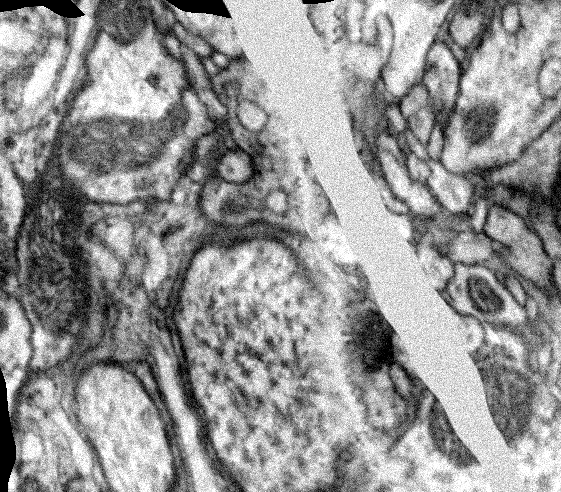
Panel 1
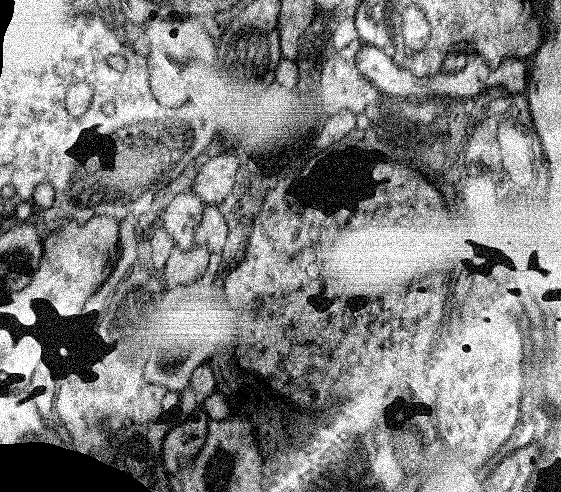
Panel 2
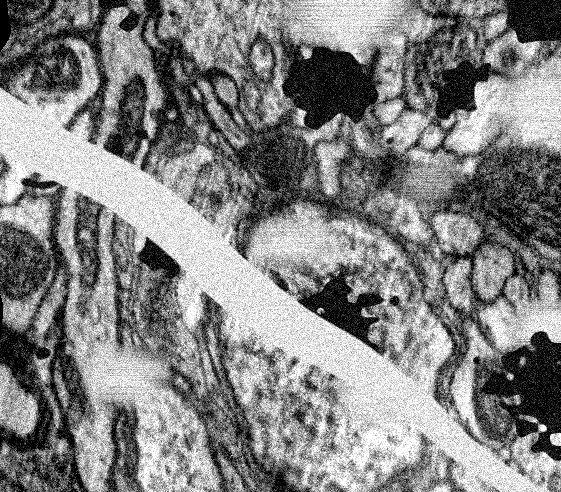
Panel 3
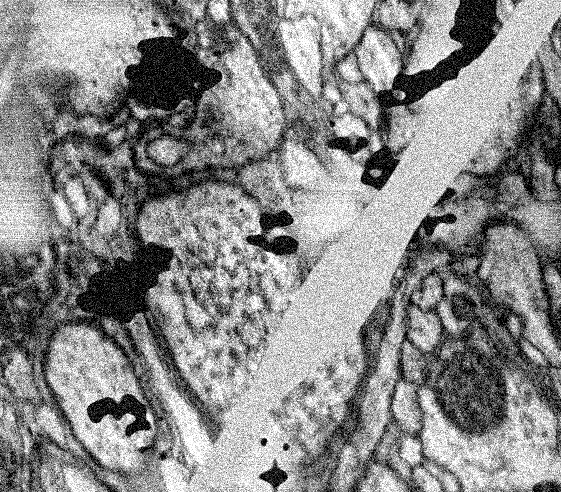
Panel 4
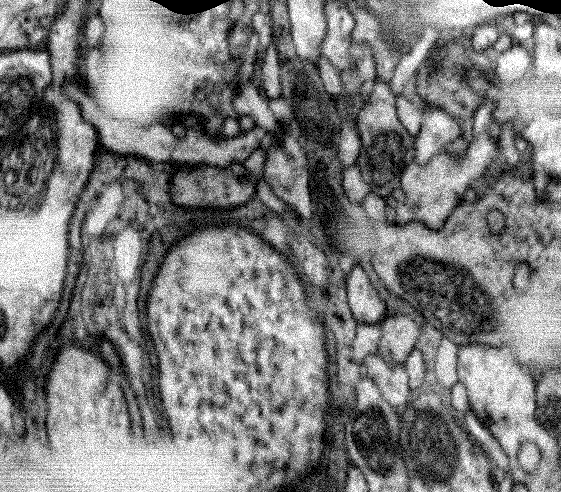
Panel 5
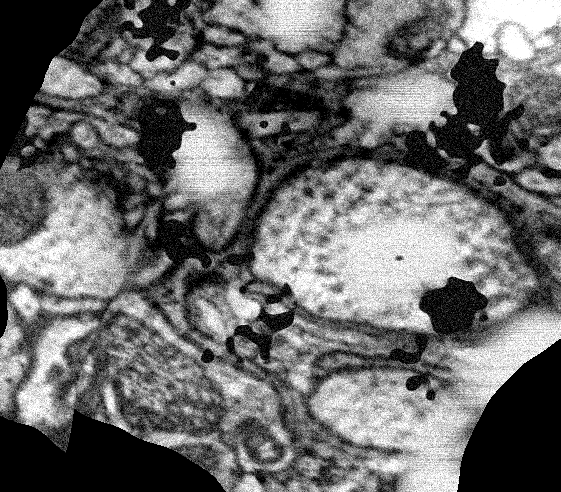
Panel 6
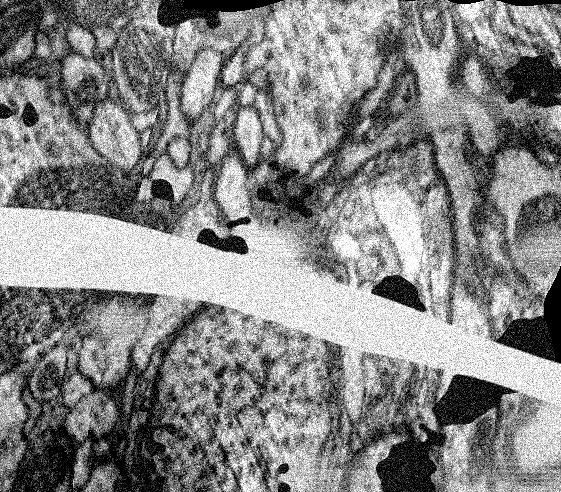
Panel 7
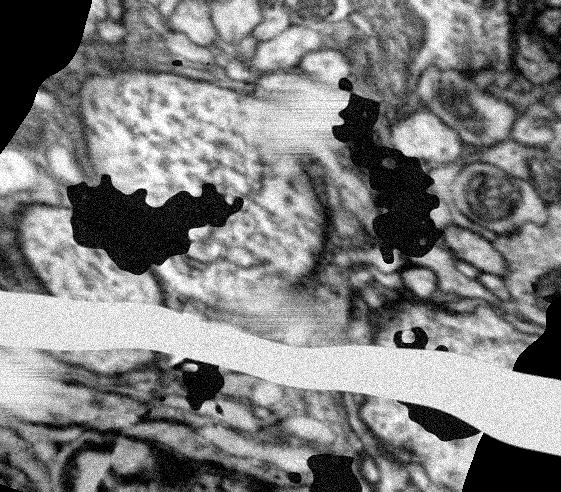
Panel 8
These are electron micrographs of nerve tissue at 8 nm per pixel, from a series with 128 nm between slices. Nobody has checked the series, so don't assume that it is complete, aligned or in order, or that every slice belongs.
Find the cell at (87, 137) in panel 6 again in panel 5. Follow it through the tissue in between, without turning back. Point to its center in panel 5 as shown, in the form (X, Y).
(262, 22)

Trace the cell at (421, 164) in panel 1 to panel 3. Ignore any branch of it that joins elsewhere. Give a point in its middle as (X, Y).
(432, 137)

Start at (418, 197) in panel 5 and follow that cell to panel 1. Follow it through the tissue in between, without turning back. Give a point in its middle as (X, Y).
(497, 114)

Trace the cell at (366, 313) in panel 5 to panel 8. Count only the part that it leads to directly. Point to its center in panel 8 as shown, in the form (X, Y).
(326, 65)

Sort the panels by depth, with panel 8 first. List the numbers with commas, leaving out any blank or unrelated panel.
8, 7, 3, 2, 5, 6, 4, 1

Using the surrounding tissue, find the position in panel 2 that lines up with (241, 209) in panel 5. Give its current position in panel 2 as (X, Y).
(380, 137)

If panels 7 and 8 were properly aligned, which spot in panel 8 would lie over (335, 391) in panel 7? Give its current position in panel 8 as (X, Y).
(206, 313)

